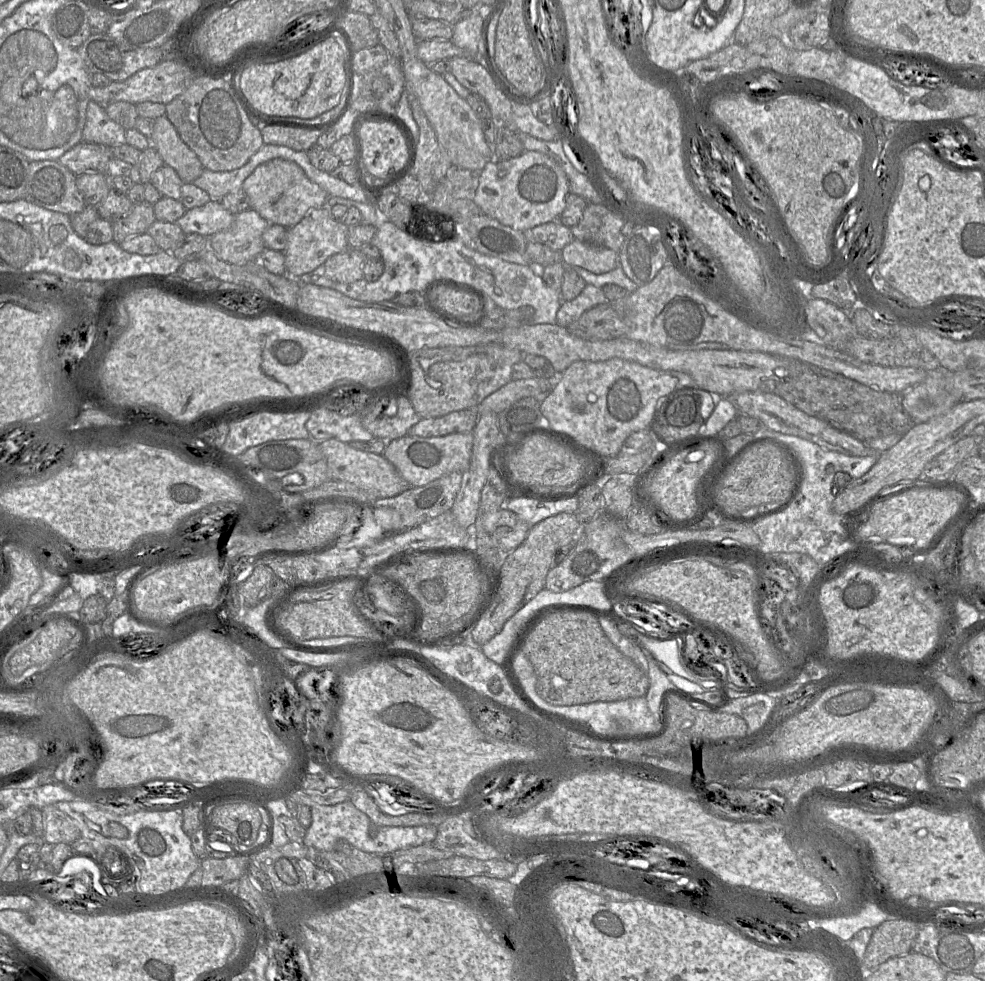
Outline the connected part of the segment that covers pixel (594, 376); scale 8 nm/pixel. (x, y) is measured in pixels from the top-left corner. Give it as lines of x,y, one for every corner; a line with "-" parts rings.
620,358
600,362
575,361
562,372
558,384
540,403
540,411
550,428
566,432
579,443
613,458
618,455
630,434
650,426
658,401
676,391
677,383
678,379
669,372

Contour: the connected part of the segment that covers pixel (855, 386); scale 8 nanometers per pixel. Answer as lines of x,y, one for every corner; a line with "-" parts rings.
803,361
789,363
789,376
773,392
804,413
842,429
860,440
905,434
914,424
902,405
901,393
872,389
858,381

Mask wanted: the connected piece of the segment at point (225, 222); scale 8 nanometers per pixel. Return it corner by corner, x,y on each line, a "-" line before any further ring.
210,200
202,206
186,210
176,223
187,234
197,233
204,237
228,229
234,214
224,208
220,200

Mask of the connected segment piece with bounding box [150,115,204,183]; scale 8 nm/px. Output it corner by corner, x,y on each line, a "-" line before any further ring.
165,115
153,120
150,141
164,164
173,168
183,183
192,183
204,171
197,155
181,139

